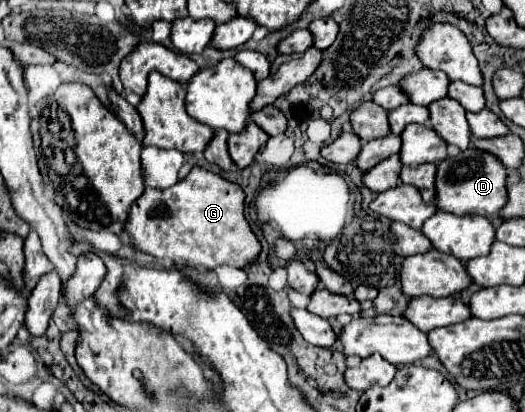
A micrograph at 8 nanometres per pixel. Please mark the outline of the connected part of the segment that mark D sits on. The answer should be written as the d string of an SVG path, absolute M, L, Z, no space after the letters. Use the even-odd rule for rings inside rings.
M468 147L458 157L444 159L436 171L436 207L454 215L492 217L506 205L506 169L490 153Z

